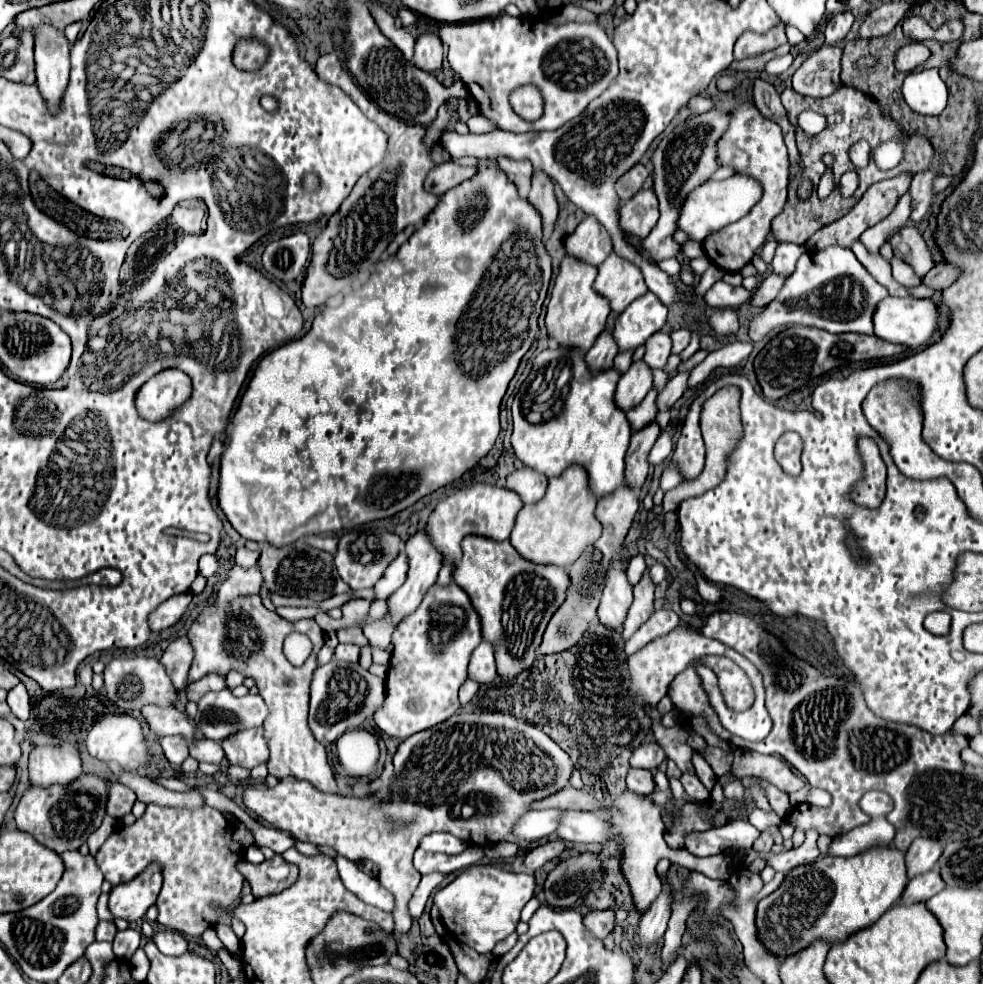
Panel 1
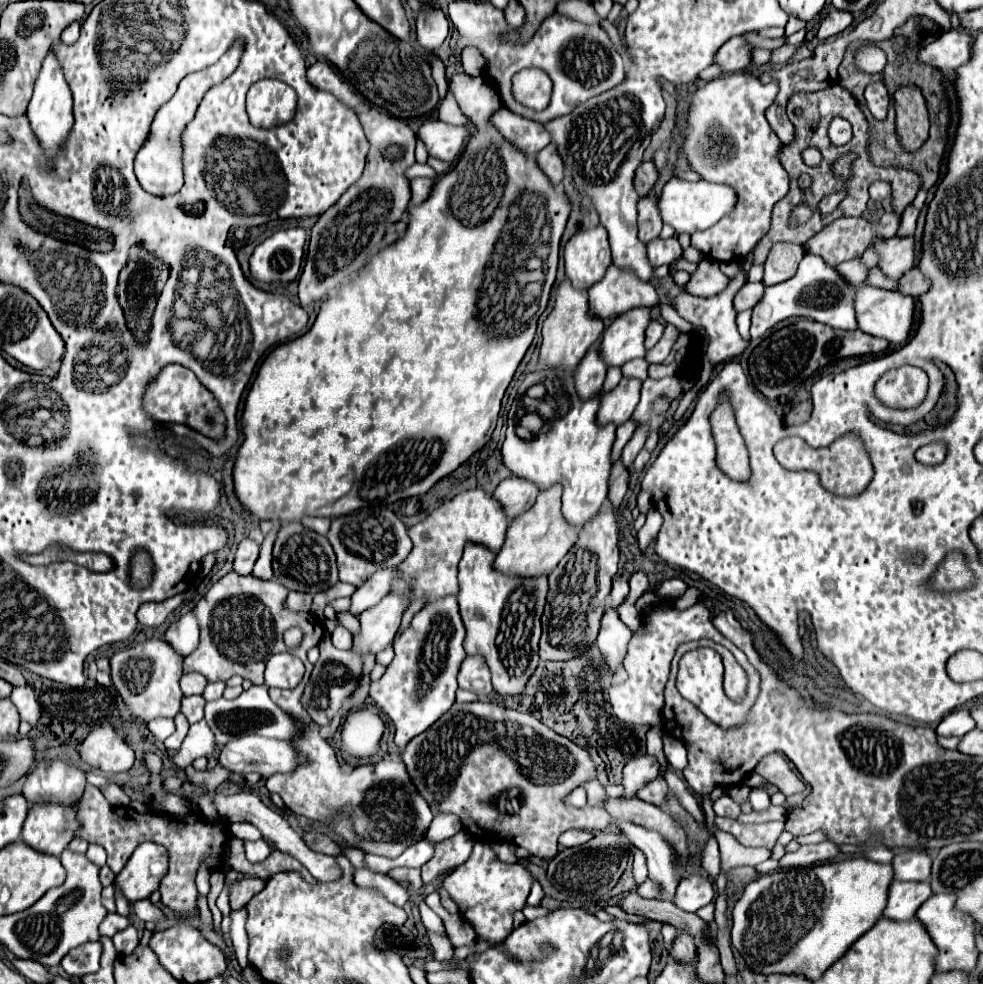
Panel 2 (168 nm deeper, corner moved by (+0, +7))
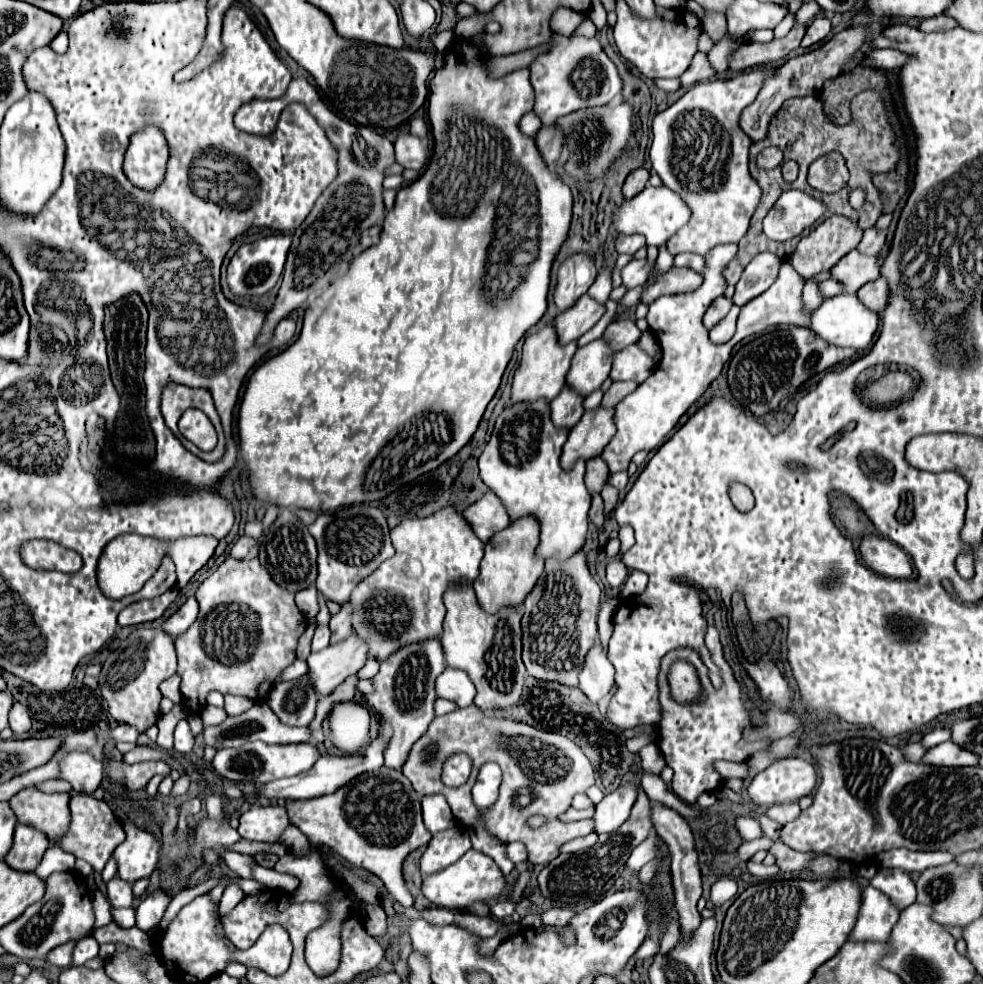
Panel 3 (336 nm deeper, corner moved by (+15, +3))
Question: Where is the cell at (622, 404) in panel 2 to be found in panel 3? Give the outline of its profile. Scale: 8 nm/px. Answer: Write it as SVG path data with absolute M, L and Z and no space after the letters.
M599 406L595 410L587 410L583 418L569 432L569 438L561 454L561 466L569 470L569 466L573 466L577 458L589 460L601 454L607 442L615 434L613 416L615 416L615 408Z

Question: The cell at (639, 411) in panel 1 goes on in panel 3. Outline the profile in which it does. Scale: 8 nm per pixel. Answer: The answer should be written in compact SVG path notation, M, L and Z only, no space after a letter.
M597 456L597 458L591 458L589 462L587 462L587 474L585 474L585 484L587 484L587 488L593 492L593 490L601 490L601 486L605 484L605 478L607 478L607 474L609 474L609 468L607 468L607 464L603 462L603 458L601 456Z

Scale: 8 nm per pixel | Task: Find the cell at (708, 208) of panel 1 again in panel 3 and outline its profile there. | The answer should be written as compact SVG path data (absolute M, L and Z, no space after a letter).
M647 184L645 190L639 192L635 198L625 200L621 208L617 208L613 214L613 224L621 234L643 234L647 238L647 246L665 244L689 220L691 220L691 210L677 192L669 190L667 186L655 188L651 184Z

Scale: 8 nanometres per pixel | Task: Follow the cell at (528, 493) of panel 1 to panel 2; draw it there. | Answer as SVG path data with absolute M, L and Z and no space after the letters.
M516 476L502 480L494 490L494 498L500 502L508 520L514 520L518 514L530 510L530 506L536 502L536 496L538 488L532 482Z

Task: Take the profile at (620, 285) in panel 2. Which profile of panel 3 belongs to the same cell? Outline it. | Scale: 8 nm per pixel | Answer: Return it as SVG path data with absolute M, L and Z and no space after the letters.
M583 294L569 310L559 312L555 318L555 330L559 334L559 342L567 344L571 340L579 340L587 330L591 330L599 318L605 314L605 304L599 304L589 294Z

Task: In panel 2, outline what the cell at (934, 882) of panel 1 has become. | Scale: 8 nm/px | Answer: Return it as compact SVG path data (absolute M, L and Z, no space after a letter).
M892 882L888 890L888 904L882 916L896 922L912 920L916 910L930 896L932 896L932 890L928 882Z

